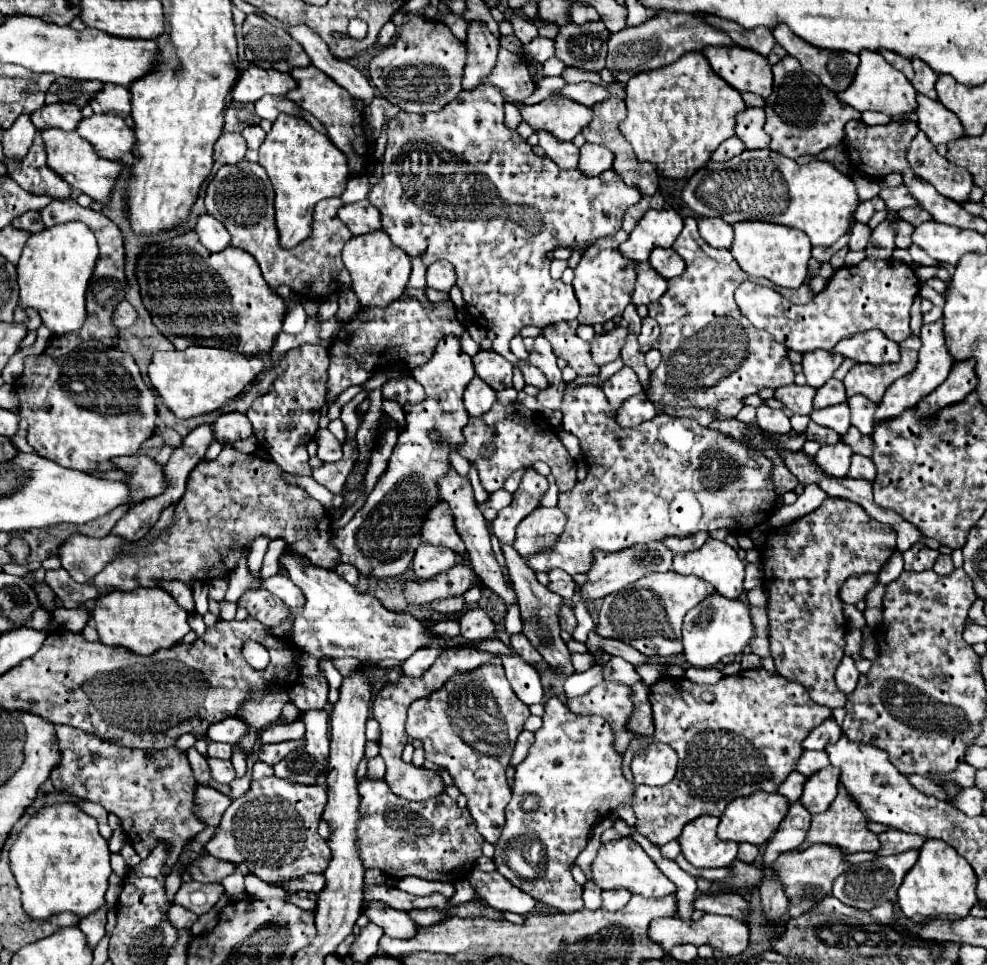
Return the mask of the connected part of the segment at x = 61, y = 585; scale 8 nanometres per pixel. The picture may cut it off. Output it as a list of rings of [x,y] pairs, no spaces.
[[[64,569],[48,570],[46,571],[46,579],[44,583],[48,587],[52,587],[52,591],[56,593],[56,597],[62,601],[64,607],[72,609],[78,607],[82,603],[100,599],[102,595],[106,595],[106,591],[98,591],[94,589],[92,583],[76,583],[72,581],[72,577],[68,577],[68,573]]]

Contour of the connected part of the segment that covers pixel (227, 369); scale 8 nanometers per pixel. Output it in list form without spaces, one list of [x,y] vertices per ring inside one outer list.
[[[192,345],[186,351],[156,351],[148,367],[148,377],[156,393],[162,397],[164,407],[180,419],[190,419],[220,411],[230,399],[242,395],[262,371],[262,357],[240,357],[240,353]]]

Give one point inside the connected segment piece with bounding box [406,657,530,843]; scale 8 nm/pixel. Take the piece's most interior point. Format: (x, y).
(469, 727)

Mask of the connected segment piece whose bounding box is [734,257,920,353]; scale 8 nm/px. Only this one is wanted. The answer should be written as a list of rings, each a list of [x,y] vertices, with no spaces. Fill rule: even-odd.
[[[866,257],[854,267],[834,271],[826,289],[806,305],[792,305],[774,289],[754,285],[752,281],[740,283],[734,297],[756,329],[768,331],[786,349],[806,353],[812,349],[830,351],[838,341],[870,329],[880,329],[896,343],[904,341],[910,337],[910,307],[918,291],[920,281],[910,265],[898,259]]]

